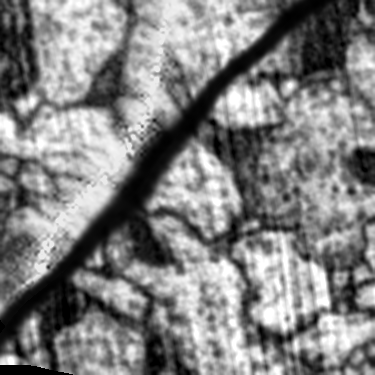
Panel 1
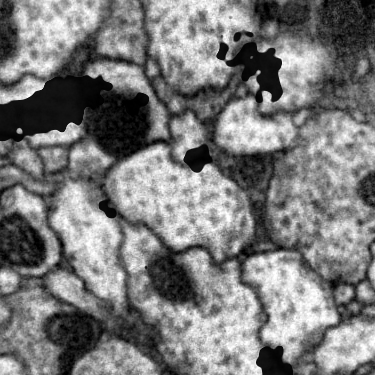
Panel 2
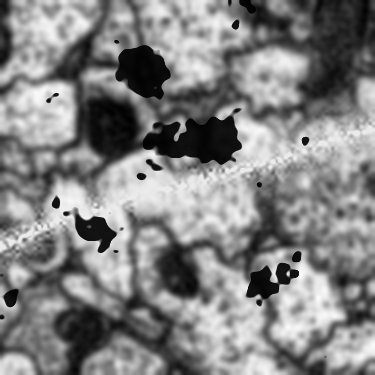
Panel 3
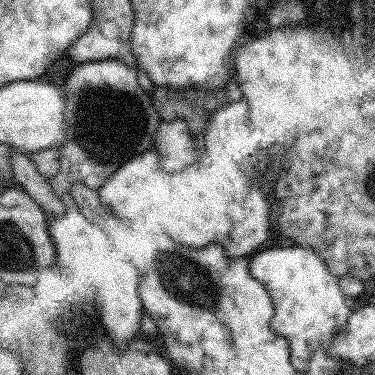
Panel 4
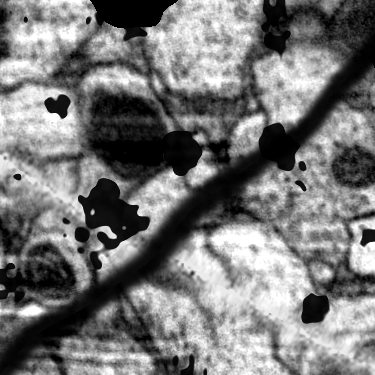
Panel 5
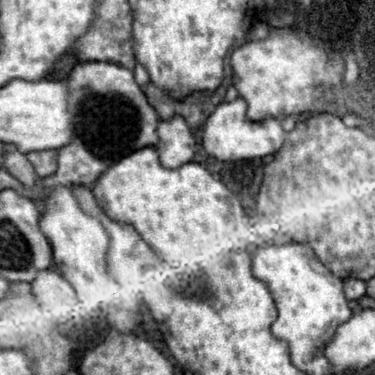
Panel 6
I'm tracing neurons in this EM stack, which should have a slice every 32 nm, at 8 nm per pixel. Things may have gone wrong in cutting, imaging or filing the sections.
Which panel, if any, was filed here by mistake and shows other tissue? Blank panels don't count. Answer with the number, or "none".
none

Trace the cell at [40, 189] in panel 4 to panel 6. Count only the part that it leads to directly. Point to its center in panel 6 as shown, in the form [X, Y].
[15, 163]

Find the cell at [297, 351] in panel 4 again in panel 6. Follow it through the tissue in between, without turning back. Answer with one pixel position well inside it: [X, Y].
[311, 302]

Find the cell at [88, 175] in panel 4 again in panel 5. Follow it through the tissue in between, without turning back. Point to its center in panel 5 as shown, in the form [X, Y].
[128, 128]

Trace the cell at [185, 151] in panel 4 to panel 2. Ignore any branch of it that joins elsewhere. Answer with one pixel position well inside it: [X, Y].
[189, 135]

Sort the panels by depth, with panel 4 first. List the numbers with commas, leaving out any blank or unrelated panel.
4, 5, 6, 2, 3, 1

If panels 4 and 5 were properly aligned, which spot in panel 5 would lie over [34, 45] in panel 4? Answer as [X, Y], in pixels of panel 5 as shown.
[43, 45]

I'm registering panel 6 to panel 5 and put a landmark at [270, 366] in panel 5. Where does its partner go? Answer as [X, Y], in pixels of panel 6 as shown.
[287, 374]

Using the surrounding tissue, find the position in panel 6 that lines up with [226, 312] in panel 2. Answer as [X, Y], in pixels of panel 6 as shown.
[236, 308]

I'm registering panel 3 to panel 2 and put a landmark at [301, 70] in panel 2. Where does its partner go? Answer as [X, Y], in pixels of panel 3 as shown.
[292, 73]

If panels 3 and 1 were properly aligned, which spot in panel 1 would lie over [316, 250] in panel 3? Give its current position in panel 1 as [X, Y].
[302, 235]

